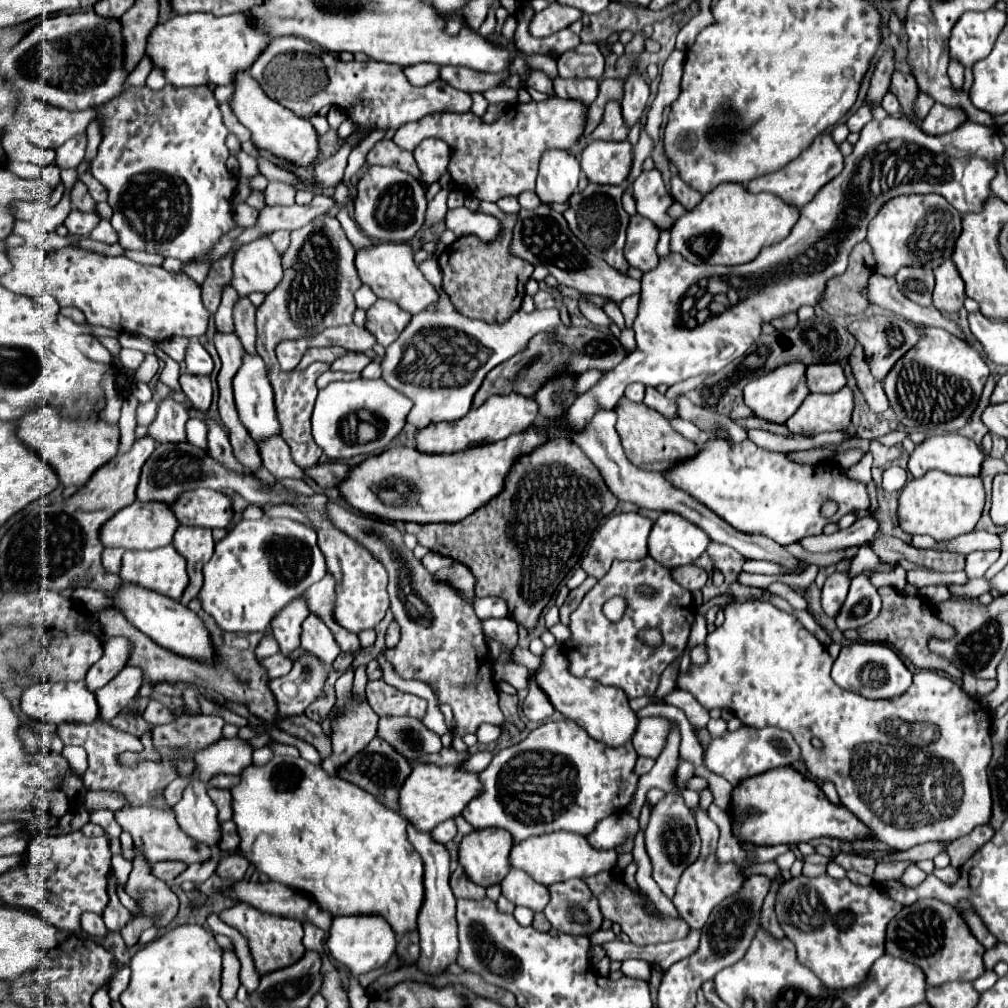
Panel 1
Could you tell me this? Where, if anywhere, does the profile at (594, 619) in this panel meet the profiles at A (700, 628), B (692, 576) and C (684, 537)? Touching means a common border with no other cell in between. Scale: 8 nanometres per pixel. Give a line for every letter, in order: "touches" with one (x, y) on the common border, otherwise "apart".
A: touches (690, 629)
B: touches (678, 583)
C: touches (658, 561)

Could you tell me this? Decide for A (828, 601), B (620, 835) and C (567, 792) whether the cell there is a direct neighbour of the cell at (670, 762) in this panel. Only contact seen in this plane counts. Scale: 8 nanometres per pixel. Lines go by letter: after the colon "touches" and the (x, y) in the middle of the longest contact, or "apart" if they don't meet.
A: apart
B: touches (630, 815)
C: touches (634, 794)

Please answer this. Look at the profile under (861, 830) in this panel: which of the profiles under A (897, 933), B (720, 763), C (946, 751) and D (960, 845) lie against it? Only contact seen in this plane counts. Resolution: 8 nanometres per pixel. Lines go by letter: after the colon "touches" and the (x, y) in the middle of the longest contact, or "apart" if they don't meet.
A: apart
B: touches (761, 772)
C: touches (858, 818)
D: apart

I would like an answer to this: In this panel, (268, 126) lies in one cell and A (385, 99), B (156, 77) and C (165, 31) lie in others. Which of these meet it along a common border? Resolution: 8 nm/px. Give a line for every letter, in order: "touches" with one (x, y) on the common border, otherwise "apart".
A: touches (275, 100)
B: apart
C: touches (239, 73)

